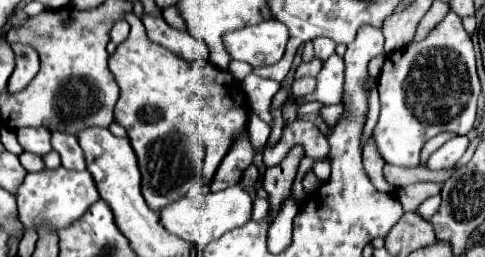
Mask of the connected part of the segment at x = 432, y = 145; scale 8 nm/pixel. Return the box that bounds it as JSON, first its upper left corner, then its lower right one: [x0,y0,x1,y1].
[421,133,457,165]

